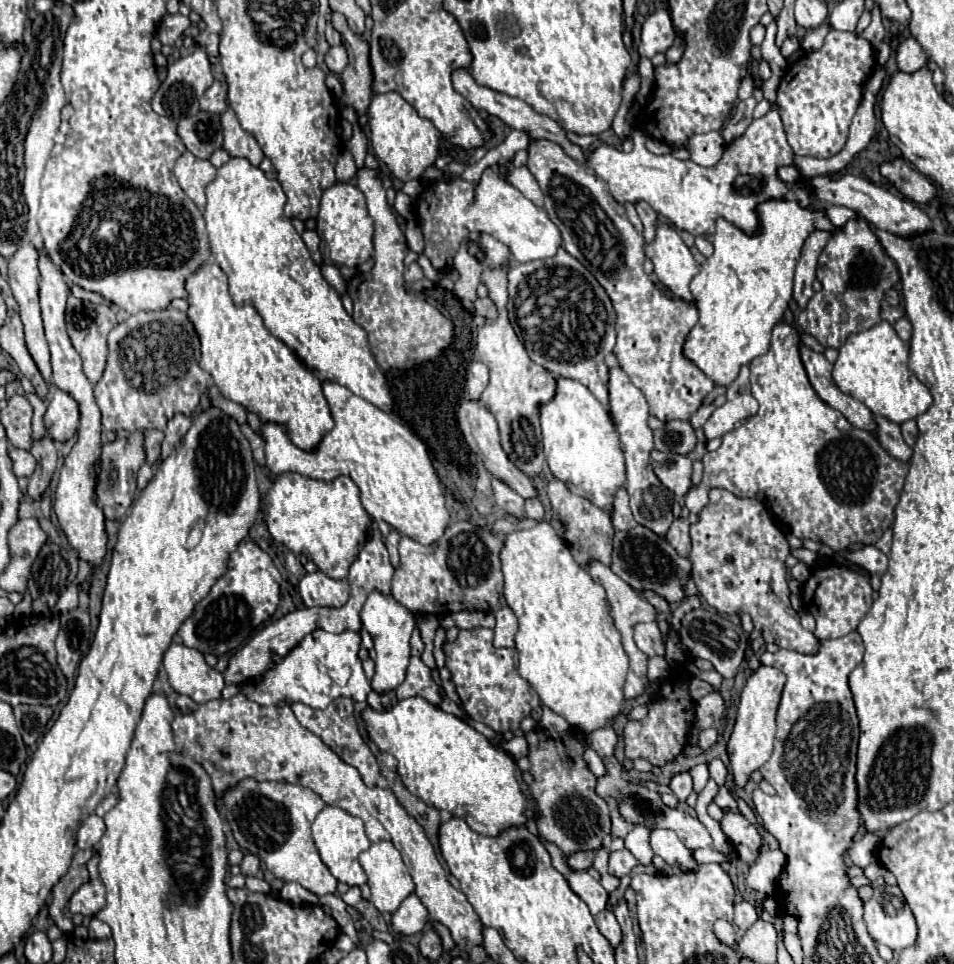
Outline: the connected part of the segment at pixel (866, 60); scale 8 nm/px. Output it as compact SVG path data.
M830 30L824 46L806 52L794 64L788 64L778 88L778 106L788 144L796 156L830 158L836 156L848 138L848 126L862 100L860 86L874 70L872 46L852 32Z

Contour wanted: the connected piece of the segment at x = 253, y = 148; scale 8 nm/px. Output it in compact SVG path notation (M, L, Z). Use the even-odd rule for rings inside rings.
M228 106L222 112L222 134L224 134L224 148L230 152L230 156L244 156L248 158L254 166L258 166L264 158L262 150L258 148L258 142L254 136L250 136L240 124L238 118L234 116L232 108Z

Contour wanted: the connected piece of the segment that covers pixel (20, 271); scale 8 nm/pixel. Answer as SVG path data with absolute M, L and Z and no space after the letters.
M32 244L22 246L14 258L8 264L8 284L12 288L12 294L16 298L16 302L20 304L20 318L24 324L24 334L26 334L26 346L30 350L30 356L34 358L38 370L42 372L42 378L48 380L52 376L52 368L50 368L50 350L44 338L44 328L42 328L42 318L40 318L40 306L38 306L38 282L40 282L40 274L38 274L38 250Z

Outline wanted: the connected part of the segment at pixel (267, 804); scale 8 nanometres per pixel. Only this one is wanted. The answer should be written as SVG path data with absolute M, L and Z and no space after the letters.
M250 778L230 788L224 796L226 820L234 832L236 842L248 852L258 854L258 858L264 860L266 868L276 878L298 882L316 896L336 894L338 886L338 880L330 876L330 870L318 856L310 834L310 824L324 806L324 800L304 786L284 782L256 782Z

